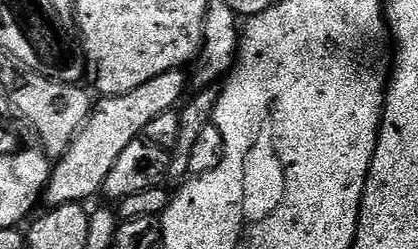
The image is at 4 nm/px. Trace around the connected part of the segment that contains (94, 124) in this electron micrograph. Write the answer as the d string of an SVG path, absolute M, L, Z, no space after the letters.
M181 69L163 71L163 75L155 75L155 79L143 83L143 87L135 87L135 91L131 91L127 95L101 97L96 102L93 112L89 114L89 122L77 132L73 146L52 166L47 190L47 201L48 197L50 201L48 204L53 207L76 205L88 202L88 197L93 197L96 193L100 194L107 175L111 175L111 167L115 167L115 159L119 159L119 155L123 155L123 150L144 134L147 123L151 123L151 119L155 119L155 115L163 115L163 111L177 109L182 104L187 93L187 77L186 74L183 74Z

